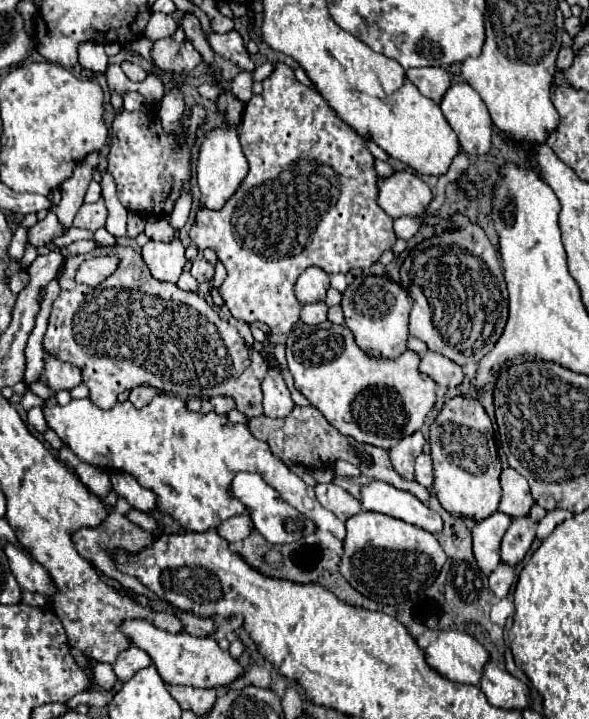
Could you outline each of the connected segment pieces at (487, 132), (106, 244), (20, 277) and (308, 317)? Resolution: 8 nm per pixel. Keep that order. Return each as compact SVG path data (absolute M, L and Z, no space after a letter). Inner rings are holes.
M454 84L444 94L440 108L456 132L462 152L468 156L484 156L490 150L492 118L486 104L470 84Z
M98 228L98 230L94 232L94 242L96 242L96 246L100 246L100 248L110 248L110 246L116 246L116 236L110 234L106 228Z
M18 270L16 274L12 274L12 278L10 278L10 288L14 290L14 294L18 294L20 290L24 290L26 284L28 284L28 272L26 272L26 270Z
M316 302L316 304L304 304L302 312L300 312L300 320L308 326L316 326L320 322L326 320L326 312L328 306L324 302Z

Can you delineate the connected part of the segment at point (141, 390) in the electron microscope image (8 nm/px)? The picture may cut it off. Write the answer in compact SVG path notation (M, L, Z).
M136 386L136 388L132 388L132 392L130 392L130 402L132 402L136 408L142 408L142 406L146 406L158 392L160 392L160 390L156 390L156 388L152 388L152 386Z

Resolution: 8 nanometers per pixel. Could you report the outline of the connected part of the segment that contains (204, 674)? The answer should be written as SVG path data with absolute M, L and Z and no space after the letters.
M144 618L124 620L120 624L120 632L126 634L134 646L148 652L158 674L162 676L166 684L184 684L184 686L194 686L194 688L218 688L218 686L232 684L242 672L242 666L228 652L220 650L218 642L210 636L194 638L186 632L170 634L166 630L156 628L152 622Z

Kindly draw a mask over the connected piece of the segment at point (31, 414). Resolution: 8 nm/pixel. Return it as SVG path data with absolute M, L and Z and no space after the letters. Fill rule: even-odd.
M34 406L28 410L28 422L42 434L46 430L46 420L44 420L44 412L40 406Z

